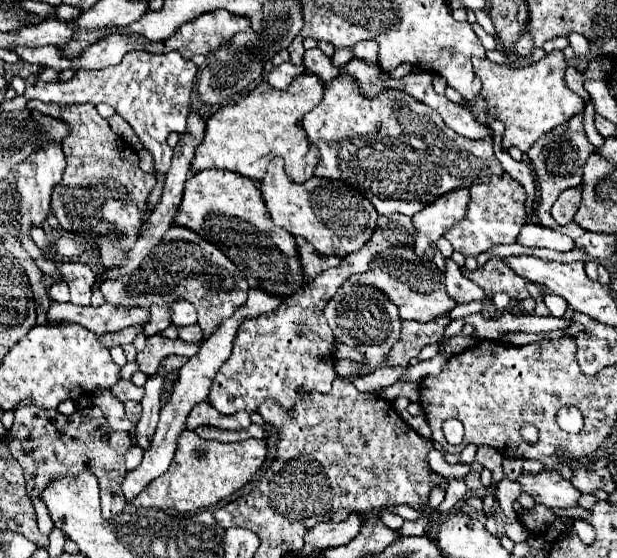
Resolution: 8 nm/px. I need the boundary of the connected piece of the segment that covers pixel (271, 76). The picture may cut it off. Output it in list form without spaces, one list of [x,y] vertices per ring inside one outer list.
[[[282,63],[276,65],[270,73],[268,73],[268,85],[270,87],[278,87],[278,89],[286,89],[290,85],[290,81],[294,77],[298,77],[300,73],[304,73],[302,65],[292,65],[292,63]]]

